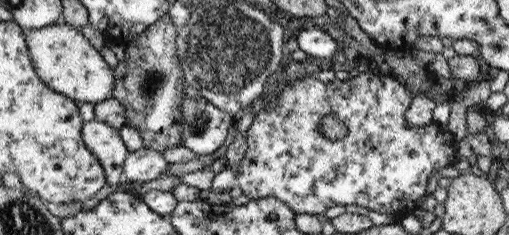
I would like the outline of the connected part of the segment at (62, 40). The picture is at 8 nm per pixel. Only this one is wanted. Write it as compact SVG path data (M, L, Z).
M64 21L38 29L23 28L22 38L26 42L34 73L38 79L56 93L61 93L76 103L92 103L112 98L113 71L102 60L98 51L88 44L79 28Z

